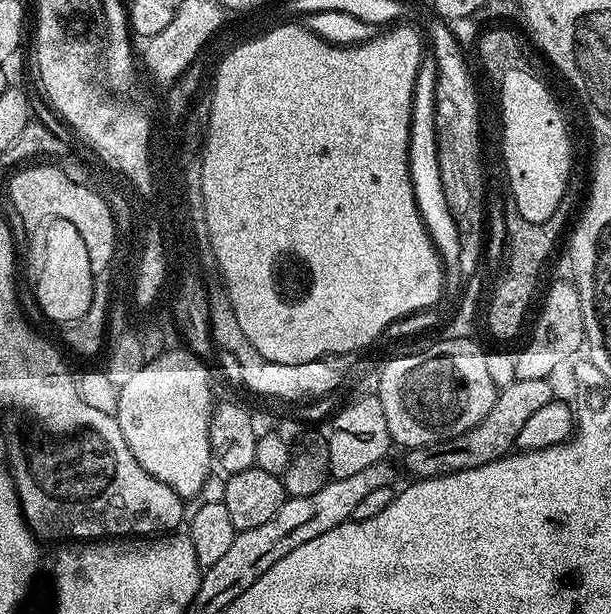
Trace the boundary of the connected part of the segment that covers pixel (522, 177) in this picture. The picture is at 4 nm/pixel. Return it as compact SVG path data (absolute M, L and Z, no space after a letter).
M527 68L514 70L501 76L498 99L506 104L508 113L508 147L502 151L504 169L508 172L508 185L512 188L510 200L518 203L518 215L530 219L530 223L542 223L550 215L561 212L564 192L568 189L568 176L572 173L572 141L568 138L568 125L552 98L552 93L530 73Z

